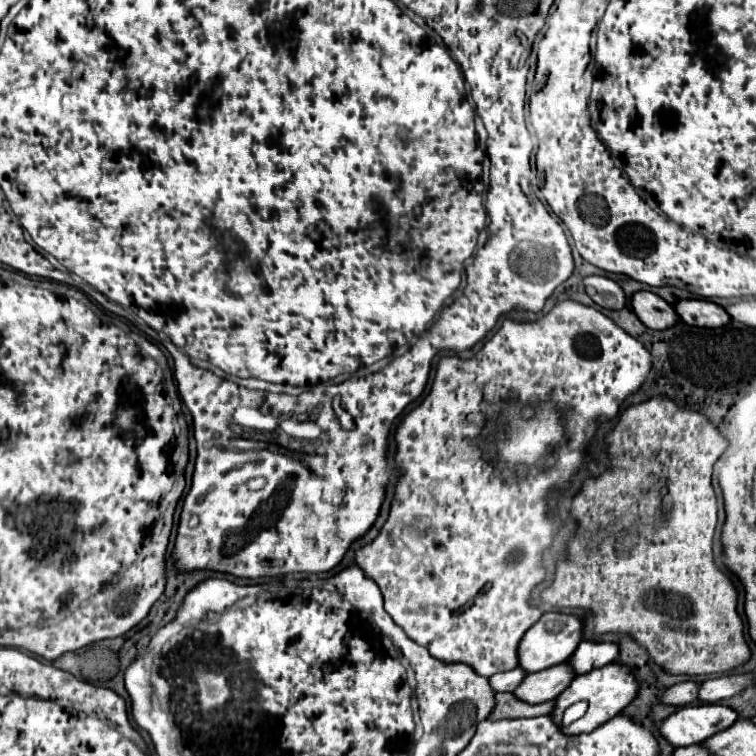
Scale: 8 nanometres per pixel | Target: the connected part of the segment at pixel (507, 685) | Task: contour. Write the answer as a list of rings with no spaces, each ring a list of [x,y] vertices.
[[[515,667],[511,671],[503,671],[503,673],[489,677],[489,683],[495,691],[515,691],[515,687],[519,687],[519,683],[525,679],[525,675],[527,673],[521,667]]]

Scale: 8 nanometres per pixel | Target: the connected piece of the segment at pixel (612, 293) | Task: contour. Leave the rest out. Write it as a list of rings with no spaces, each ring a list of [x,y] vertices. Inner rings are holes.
[[[593,275],[593,277],[585,277],[583,283],[595,305],[603,309],[623,309],[625,307],[627,295],[617,281],[605,275]]]

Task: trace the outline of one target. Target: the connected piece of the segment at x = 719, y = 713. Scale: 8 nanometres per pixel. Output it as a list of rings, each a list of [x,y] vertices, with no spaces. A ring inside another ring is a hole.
[[[693,705],[683,707],[661,723],[661,735],[673,747],[685,747],[707,741],[711,735],[731,727],[739,719],[737,711],[727,705]]]

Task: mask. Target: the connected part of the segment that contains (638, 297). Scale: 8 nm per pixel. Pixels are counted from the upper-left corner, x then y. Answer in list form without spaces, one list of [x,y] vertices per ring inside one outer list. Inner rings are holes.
[[[637,291],[631,297],[631,307],[649,329],[669,329],[679,321],[679,317],[675,317],[675,307],[651,291]]]

